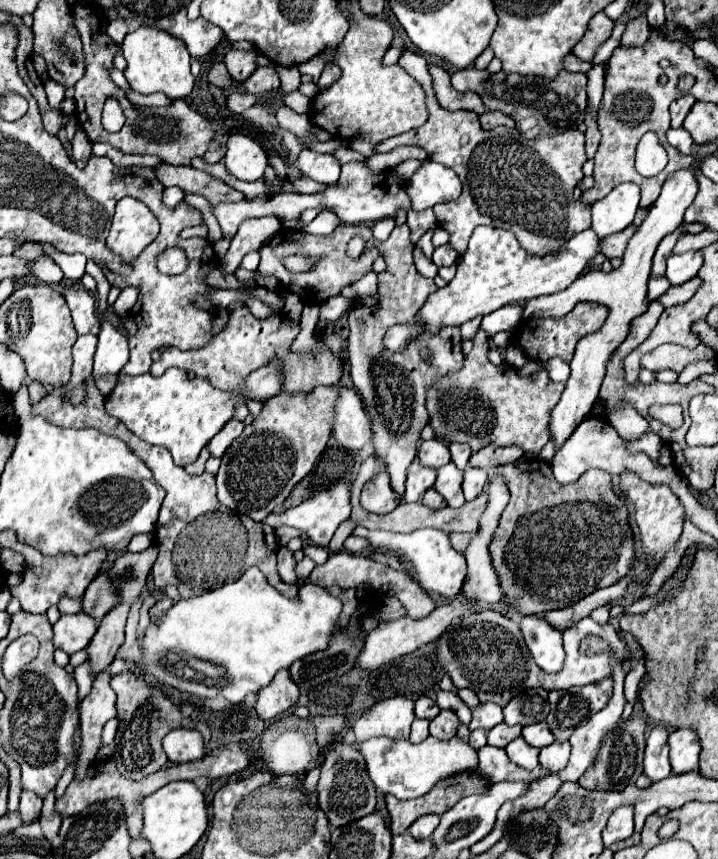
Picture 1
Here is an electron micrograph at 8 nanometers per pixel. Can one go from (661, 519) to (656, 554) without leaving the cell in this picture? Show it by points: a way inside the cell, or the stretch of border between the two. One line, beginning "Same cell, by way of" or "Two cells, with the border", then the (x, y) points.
Same cell, by way of (662, 538)

